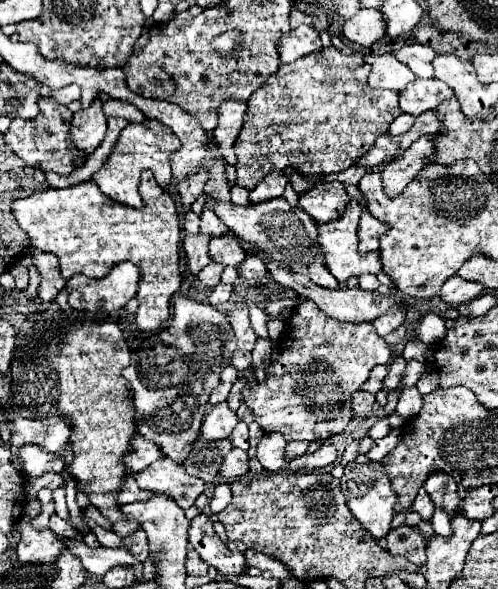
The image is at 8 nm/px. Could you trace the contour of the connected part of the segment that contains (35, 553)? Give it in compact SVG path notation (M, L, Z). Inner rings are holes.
M27 499L25 513L19 519L21 539L17 543L17 557L21 563L47 563L55 561L65 549L65 541L51 529L33 529L33 519L41 513L39 499Z

